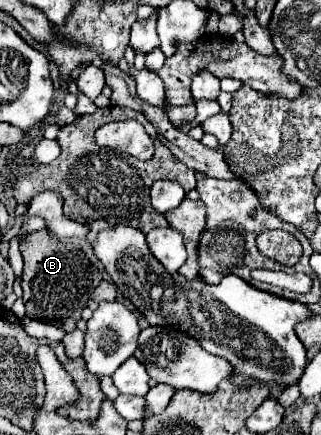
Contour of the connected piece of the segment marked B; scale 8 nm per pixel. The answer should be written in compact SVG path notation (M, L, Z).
M48 229L26 235L20 241L20 253L24 259L20 285L24 289L22 301L26 305L26 315L36 321L50 323L62 331L76 329L82 309L86 307L92 291L102 281L102 271L92 267L78 245L54 239L48 235Z

